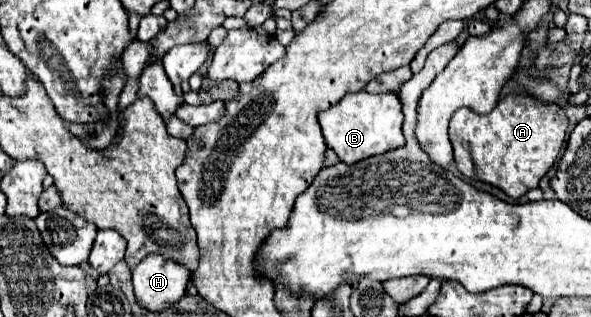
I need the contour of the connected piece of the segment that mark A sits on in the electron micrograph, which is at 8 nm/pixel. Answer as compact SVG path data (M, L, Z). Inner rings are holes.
M507 94L499 104L493 108L493 112L479 116L471 112L469 108L459 108L449 124L449 138L455 150L455 164L459 172L465 178L489 182L503 192L507 192L511 198L521 198L527 190L537 188L539 180L551 170L555 164L563 142L567 134L567 116L559 104L543 104L533 102L529 94Z

